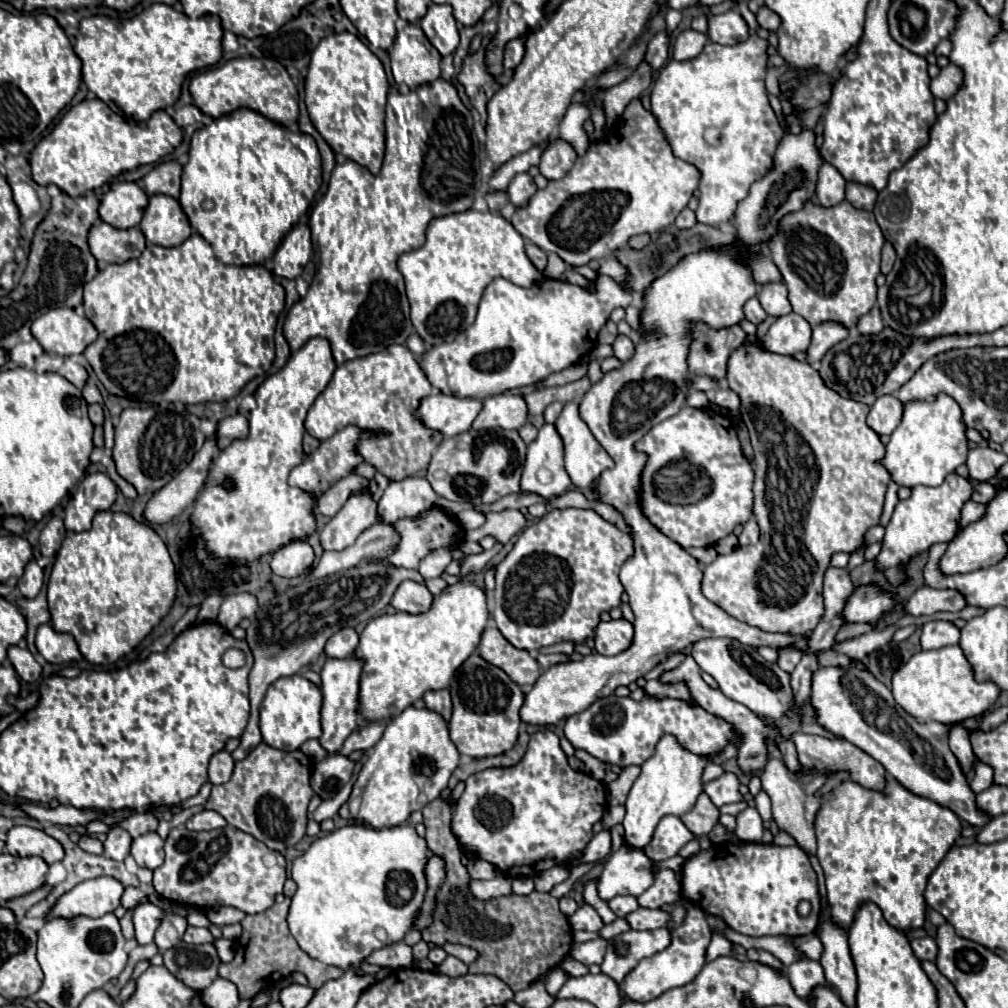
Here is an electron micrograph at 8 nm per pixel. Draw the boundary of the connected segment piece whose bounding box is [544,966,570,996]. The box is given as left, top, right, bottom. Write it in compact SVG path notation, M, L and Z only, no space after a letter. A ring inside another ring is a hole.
M558 966L558 968L552 968L548 976L546 976L546 980L544 980L544 984L546 984L546 990L552 994L552 996L556 996L558 994L558 990L562 988L562 984L568 980L570 976Z

